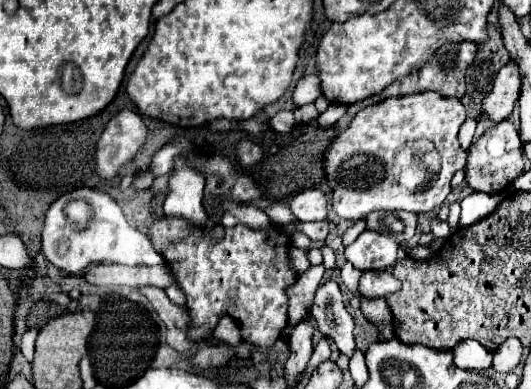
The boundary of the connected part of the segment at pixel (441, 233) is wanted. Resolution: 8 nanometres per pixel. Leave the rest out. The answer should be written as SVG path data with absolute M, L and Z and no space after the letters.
M433 216L433 218L431 218L431 234L433 234L435 238L447 238L447 236L449 236L449 226L447 226L447 222L441 222L439 216Z

